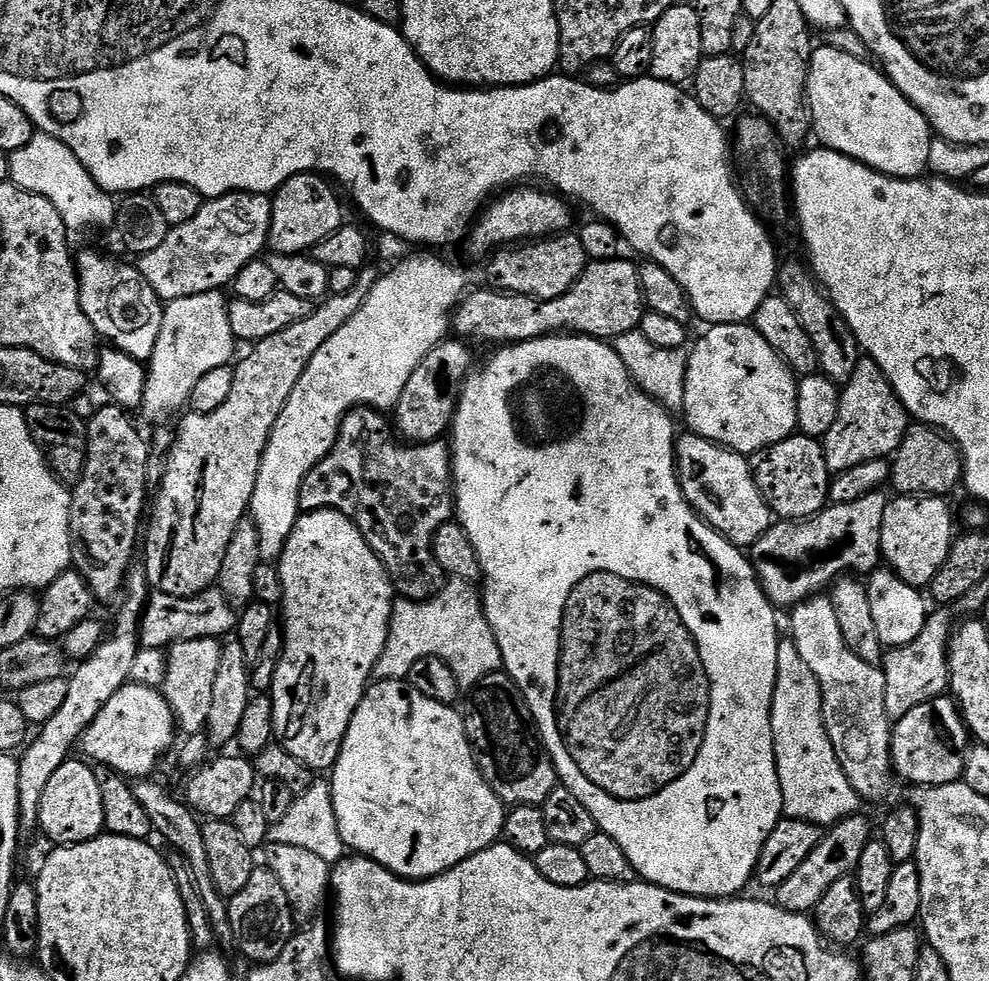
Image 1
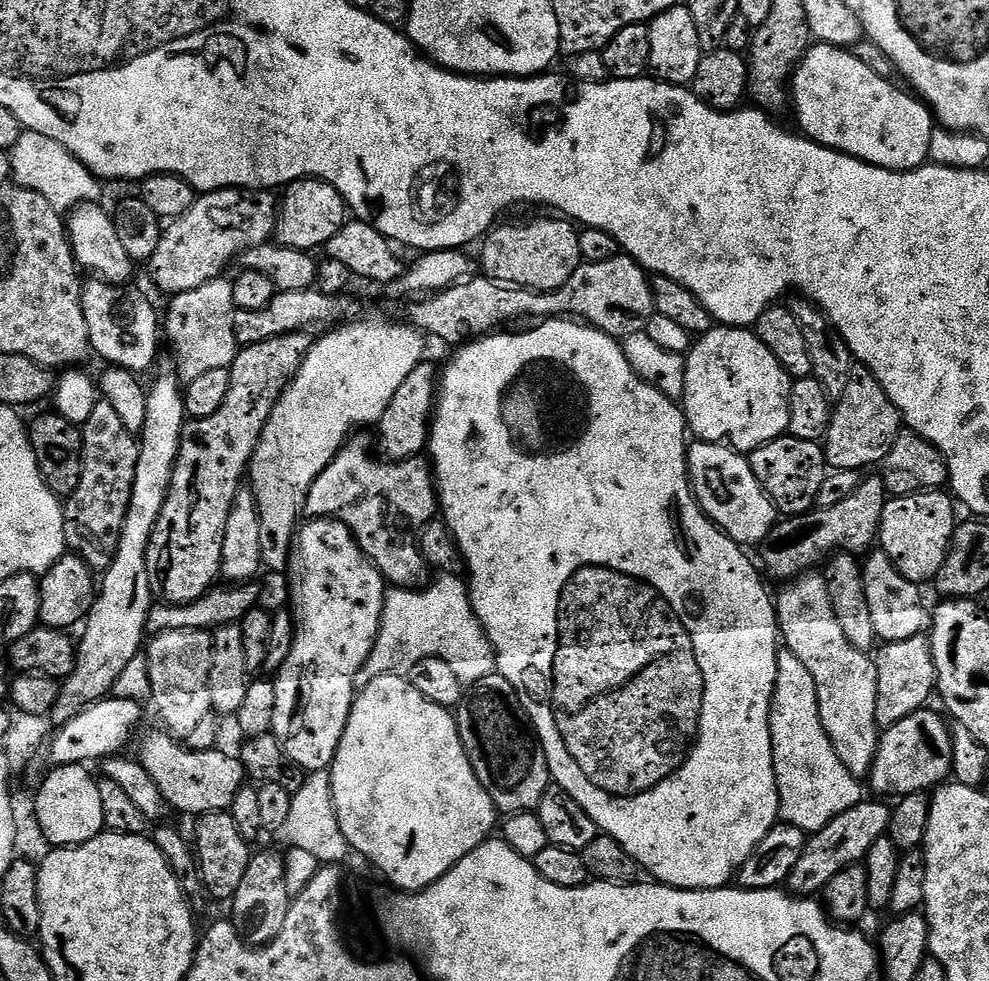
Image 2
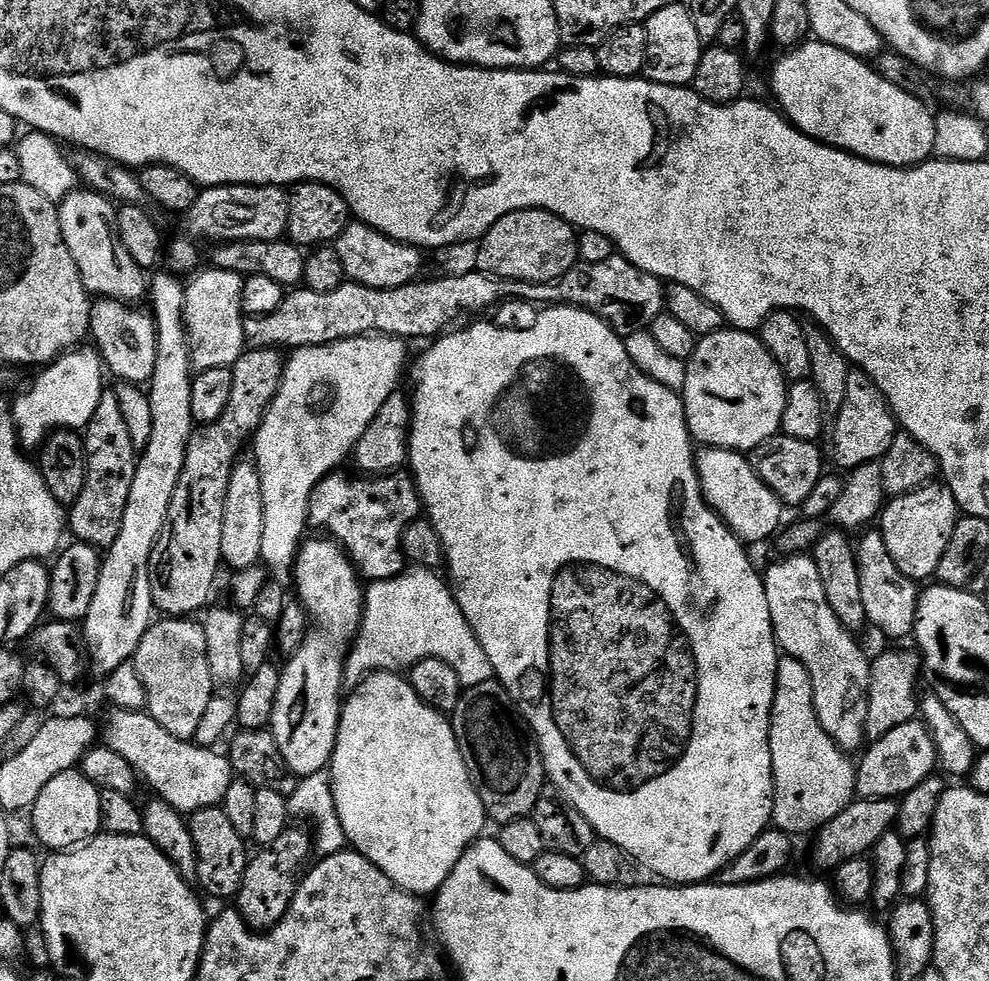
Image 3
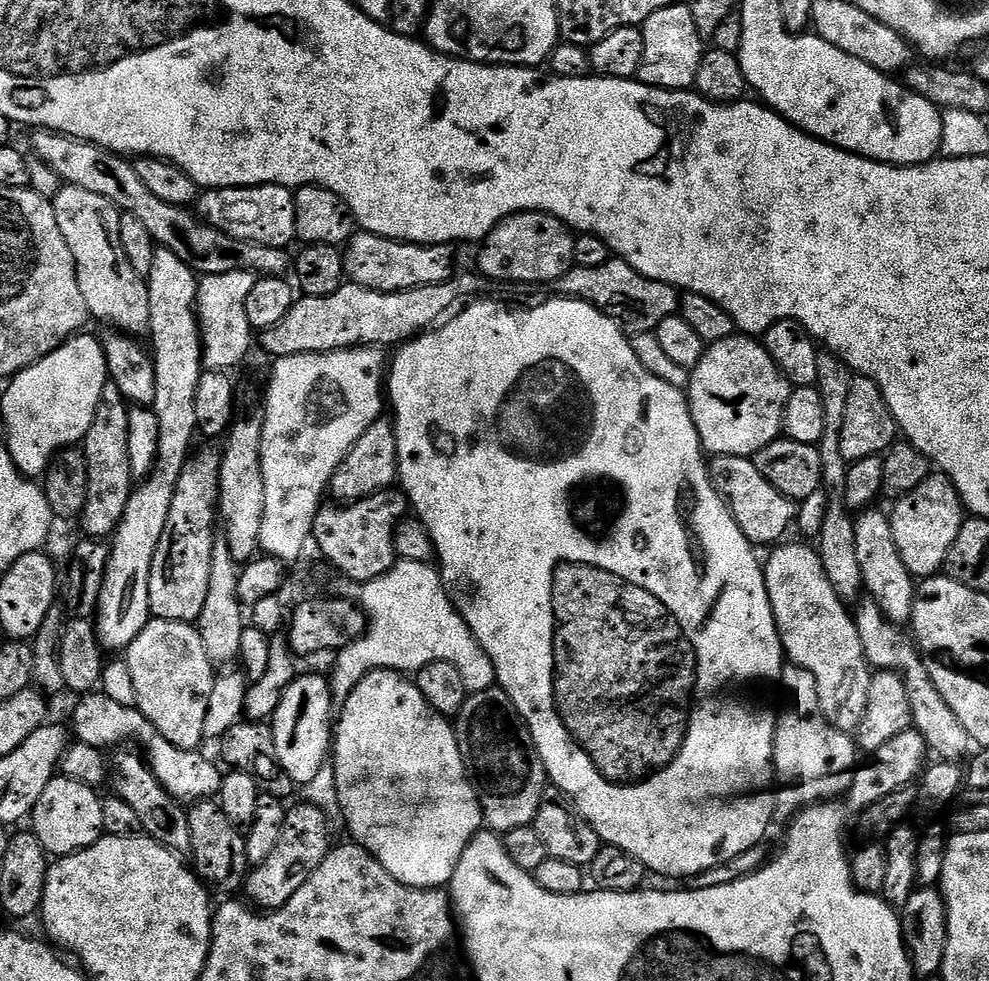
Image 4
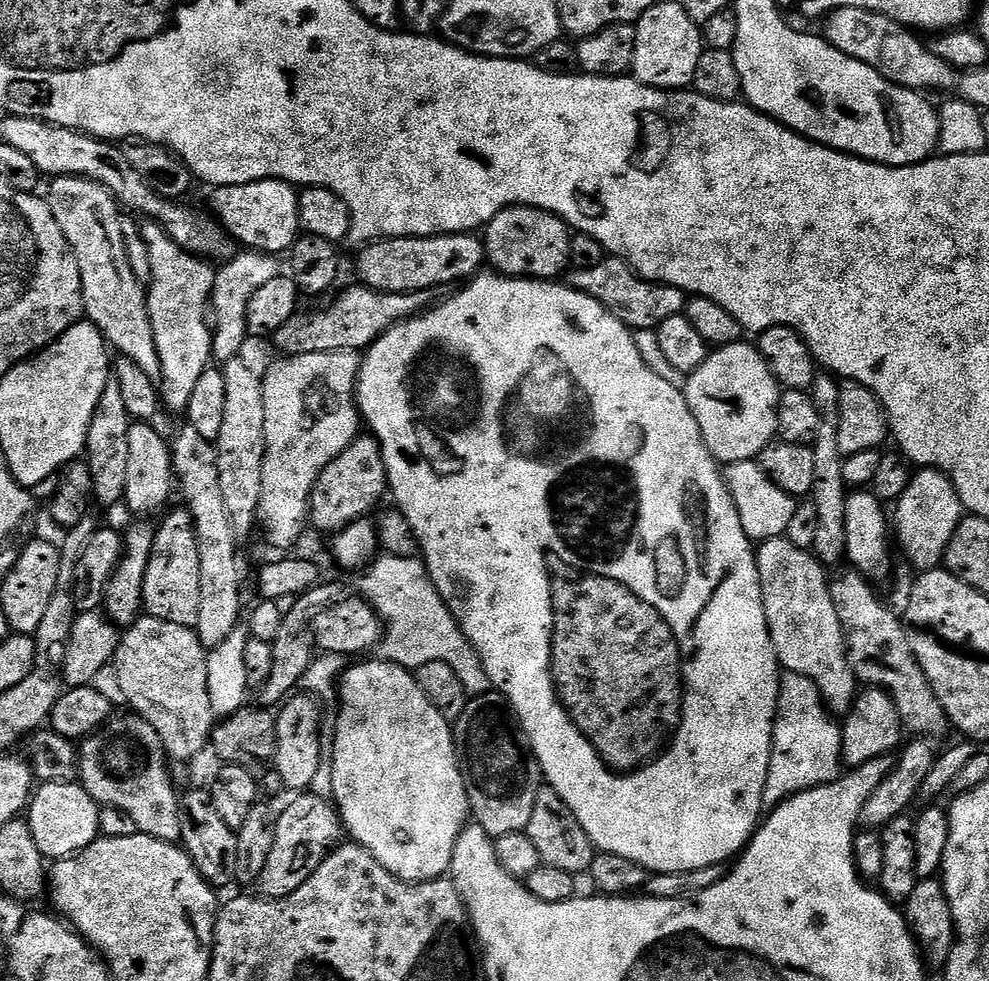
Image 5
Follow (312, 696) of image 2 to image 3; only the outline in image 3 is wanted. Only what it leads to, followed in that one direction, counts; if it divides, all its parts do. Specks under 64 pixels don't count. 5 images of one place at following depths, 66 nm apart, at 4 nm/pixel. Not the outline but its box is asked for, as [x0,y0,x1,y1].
[270,538,366,778]

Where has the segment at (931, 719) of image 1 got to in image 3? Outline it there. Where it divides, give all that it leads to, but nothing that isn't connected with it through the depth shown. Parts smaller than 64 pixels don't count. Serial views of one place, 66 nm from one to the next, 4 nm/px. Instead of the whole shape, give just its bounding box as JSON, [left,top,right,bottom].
[856,718,938,798]

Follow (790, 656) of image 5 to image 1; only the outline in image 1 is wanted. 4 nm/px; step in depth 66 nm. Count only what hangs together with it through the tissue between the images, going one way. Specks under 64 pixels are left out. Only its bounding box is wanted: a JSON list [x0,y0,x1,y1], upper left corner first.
[790,594,894,801]

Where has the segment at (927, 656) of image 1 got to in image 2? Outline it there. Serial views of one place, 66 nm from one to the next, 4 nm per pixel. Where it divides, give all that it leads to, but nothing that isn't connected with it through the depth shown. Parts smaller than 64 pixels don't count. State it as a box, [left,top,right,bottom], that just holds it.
[874,635,936,730]

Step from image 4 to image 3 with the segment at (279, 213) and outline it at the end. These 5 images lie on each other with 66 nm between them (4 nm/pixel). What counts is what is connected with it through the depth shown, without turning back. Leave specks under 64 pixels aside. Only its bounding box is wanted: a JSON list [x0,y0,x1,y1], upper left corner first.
[186,184,288,242]

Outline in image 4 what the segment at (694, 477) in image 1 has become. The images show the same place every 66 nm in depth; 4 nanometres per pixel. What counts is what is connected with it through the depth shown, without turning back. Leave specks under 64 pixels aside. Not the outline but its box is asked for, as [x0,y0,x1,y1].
[710,456,794,546]

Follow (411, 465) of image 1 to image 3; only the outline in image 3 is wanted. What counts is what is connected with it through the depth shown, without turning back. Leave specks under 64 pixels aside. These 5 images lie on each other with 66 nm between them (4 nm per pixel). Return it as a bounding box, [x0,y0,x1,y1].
[308,470,422,581]

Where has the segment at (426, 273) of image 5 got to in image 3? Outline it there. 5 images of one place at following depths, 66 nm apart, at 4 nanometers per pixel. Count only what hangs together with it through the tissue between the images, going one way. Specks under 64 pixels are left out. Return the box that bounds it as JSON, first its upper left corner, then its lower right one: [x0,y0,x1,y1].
[334,222,425,290]

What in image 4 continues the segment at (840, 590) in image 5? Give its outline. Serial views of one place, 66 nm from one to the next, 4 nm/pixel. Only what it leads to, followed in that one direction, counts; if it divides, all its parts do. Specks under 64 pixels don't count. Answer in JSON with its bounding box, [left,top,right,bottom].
[854,599,970,761]

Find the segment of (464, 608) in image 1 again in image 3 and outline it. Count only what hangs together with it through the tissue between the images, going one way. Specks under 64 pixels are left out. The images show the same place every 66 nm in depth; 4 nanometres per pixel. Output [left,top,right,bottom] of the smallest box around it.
[344,567,493,690]

